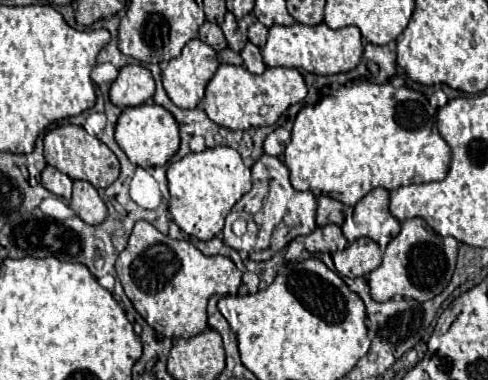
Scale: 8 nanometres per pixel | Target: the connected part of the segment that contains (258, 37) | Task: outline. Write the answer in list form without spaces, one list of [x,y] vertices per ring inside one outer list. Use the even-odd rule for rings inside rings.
[[[258,21],[248,27],[248,39],[250,39],[256,47],[264,47],[266,35],[268,35],[268,29],[266,29],[262,23],[258,23]]]

